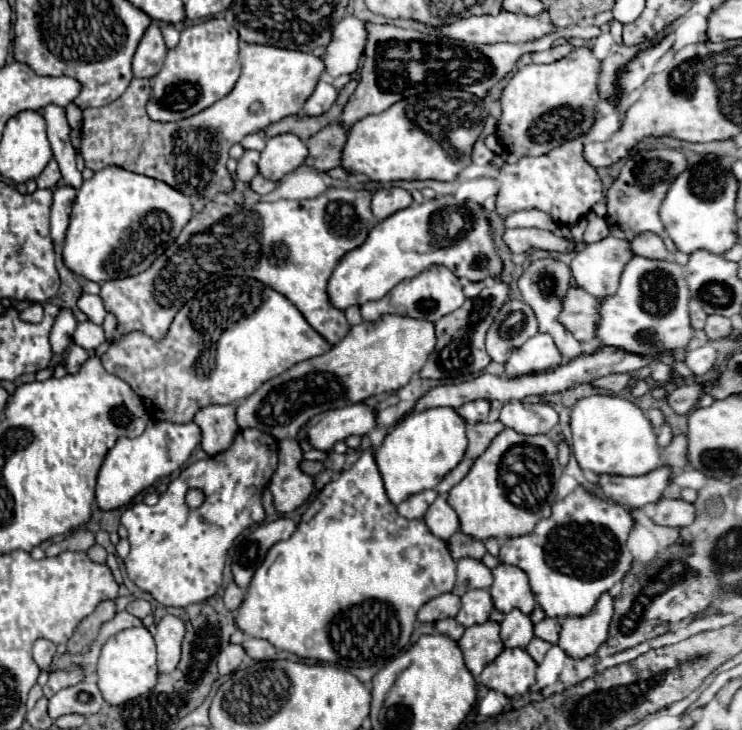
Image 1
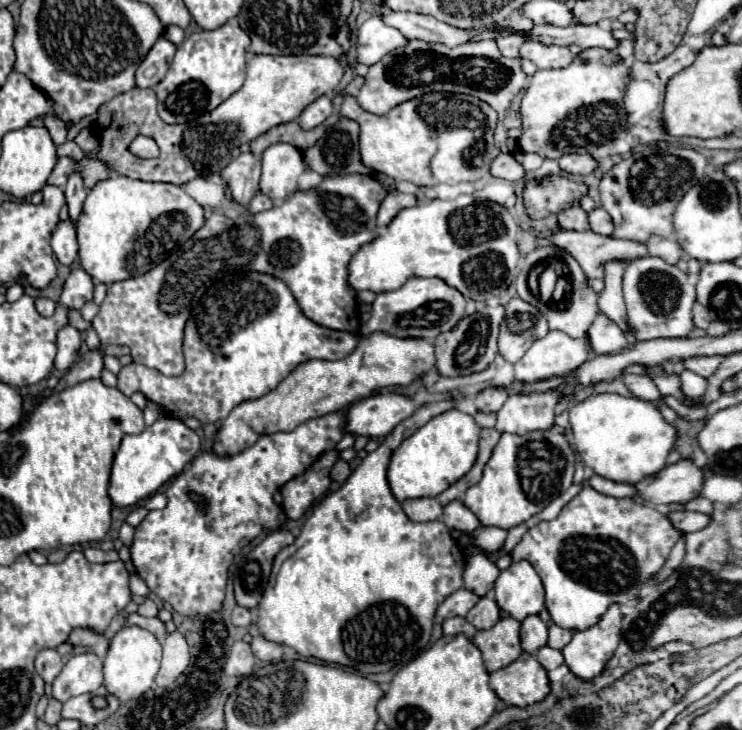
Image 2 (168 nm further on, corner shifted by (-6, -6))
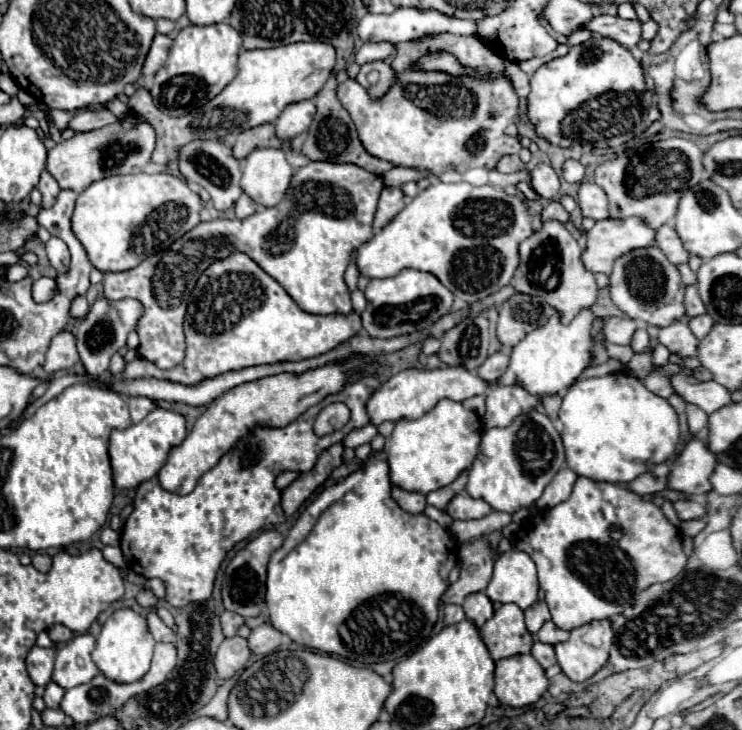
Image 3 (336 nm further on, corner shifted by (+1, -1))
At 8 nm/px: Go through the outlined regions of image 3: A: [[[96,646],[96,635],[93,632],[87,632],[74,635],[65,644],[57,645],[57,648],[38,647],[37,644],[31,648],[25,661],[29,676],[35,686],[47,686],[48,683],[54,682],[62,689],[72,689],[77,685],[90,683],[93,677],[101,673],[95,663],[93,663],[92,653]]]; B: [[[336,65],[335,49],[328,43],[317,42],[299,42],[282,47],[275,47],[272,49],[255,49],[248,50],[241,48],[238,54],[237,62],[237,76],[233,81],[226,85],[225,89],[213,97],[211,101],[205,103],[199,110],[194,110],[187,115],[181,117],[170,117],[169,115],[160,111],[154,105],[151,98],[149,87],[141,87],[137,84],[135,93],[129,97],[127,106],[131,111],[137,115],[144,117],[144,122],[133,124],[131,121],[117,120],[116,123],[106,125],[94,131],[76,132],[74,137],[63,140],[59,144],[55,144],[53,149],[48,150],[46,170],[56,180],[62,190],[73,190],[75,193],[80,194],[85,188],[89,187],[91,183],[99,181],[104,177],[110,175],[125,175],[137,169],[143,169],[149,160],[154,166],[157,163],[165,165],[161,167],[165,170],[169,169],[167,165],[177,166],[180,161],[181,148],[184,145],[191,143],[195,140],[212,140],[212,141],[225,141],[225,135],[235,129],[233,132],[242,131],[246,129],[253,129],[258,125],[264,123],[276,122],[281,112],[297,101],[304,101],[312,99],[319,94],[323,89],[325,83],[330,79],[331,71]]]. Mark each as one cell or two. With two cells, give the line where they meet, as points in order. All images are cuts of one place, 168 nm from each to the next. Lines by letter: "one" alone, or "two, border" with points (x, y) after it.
A: two, border (57, 648), (51, 673), (52, 681)
B: two, border (144, 122), (155, 133), (155, 146), (149, 157), (150, 159)

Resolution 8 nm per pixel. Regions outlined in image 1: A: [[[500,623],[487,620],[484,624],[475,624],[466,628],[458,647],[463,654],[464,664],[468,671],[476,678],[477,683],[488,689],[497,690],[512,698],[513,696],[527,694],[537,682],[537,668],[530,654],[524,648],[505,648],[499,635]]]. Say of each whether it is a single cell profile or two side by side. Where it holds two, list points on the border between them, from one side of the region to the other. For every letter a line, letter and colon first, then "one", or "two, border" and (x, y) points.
A: two, border (504, 647), (481, 670), (476, 678)

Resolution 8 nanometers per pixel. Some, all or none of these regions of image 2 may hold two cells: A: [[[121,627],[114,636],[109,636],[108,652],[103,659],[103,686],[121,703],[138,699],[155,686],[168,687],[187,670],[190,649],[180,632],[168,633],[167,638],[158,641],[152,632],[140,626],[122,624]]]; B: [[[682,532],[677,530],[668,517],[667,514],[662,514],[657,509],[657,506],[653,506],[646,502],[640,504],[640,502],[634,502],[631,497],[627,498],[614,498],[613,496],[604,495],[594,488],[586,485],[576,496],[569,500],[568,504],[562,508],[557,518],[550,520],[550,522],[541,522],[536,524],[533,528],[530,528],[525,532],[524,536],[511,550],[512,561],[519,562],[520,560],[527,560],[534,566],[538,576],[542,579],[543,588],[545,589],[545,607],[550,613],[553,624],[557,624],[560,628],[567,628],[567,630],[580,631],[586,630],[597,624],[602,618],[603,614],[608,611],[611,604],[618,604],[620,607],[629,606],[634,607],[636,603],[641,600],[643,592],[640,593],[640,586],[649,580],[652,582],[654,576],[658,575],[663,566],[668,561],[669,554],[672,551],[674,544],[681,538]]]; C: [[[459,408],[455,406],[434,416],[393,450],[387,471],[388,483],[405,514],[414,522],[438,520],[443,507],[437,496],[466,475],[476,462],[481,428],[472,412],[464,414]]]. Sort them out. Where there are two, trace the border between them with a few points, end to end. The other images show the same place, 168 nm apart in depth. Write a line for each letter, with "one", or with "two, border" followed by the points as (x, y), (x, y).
A: two, border (161, 641), (162, 655), (158, 671), (154, 676), (155, 685)
B: one
C: two, border (436, 497), (408, 498), (401, 503)

